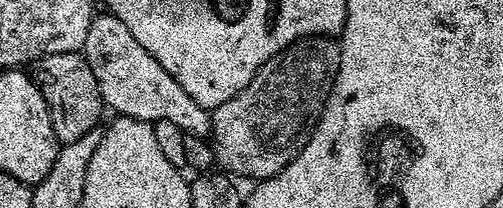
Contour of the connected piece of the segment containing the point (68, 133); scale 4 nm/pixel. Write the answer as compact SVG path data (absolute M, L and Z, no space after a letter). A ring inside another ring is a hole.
M84 52L52 53L40 57L32 62L31 76L47 103L51 127L55 127L55 135L61 145L75 143L75 139L83 139L83 135L102 124L103 102L99 83L95 79L95 71L91 71L87 63Z

